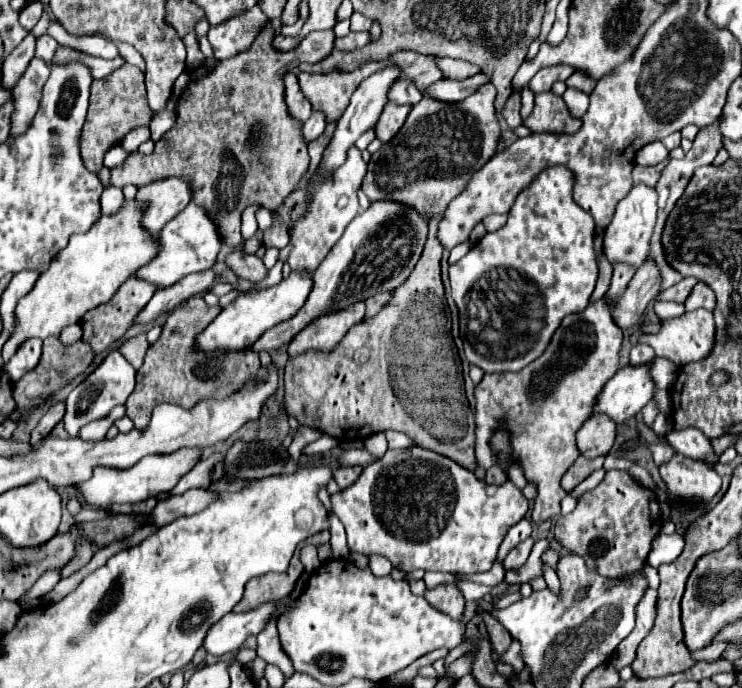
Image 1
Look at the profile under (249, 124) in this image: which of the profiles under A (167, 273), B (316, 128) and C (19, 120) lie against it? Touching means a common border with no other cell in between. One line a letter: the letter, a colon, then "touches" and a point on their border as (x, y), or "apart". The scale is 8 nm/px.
A: touches (209, 217)
B: touches (302, 135)
C: apart

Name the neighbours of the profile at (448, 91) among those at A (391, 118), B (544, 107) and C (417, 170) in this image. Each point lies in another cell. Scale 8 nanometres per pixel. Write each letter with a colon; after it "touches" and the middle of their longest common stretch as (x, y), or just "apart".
A: apart
B: apart
C: touches (456, 101)

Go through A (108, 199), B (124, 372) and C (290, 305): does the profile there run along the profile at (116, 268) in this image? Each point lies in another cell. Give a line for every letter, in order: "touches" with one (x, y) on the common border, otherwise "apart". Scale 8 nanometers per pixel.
A: touches (114, 213)
B: apart
C: apart

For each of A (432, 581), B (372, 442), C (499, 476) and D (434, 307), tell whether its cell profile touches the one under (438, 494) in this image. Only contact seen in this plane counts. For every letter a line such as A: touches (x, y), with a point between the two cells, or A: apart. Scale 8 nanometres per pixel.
A: touches (441, 572)
B: touches (382, 455)
C: touches (495, 484)
D: touches (446, 456)

